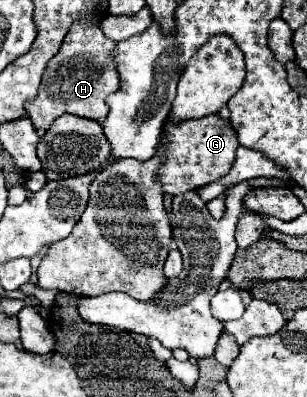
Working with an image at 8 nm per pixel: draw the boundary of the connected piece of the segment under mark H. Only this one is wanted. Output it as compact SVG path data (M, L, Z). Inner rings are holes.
M72 24L70 32L66 34L60 52L48 62L40 92L34 102L26 106L28 118L32 120L34 128L50 128L50 124L62 116L62 114L74 114L80 118L94 118L104 120L108 114L106 96L120 88L120 76L116 62L112 58L112 52L116 48L116 42L106 38L100 24Z

